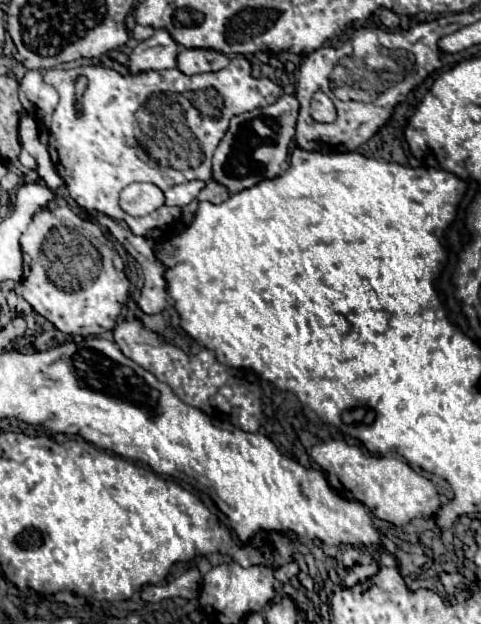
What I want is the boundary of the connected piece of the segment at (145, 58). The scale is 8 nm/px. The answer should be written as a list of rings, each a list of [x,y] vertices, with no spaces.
[[[156,30],[152,38],[140,42],[130,54],[130,72],[142,74],[148,70],[168,70],[176,66],[178,44],[166,30]]]

